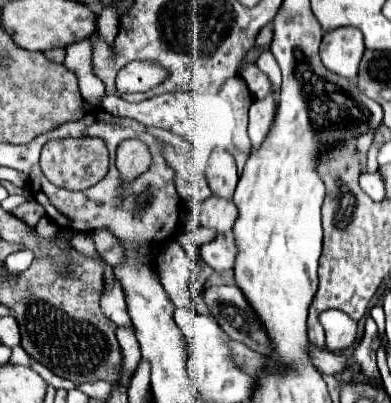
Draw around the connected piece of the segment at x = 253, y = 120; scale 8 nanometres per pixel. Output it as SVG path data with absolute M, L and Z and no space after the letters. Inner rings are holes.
M268 96L266 100L254 100L254 104L250 106L248 132L254 148L258 148L258 144L262 144L262 140L266 138L266 132L270 130L270 124L274 120L274 108L276 108L274 96Z

